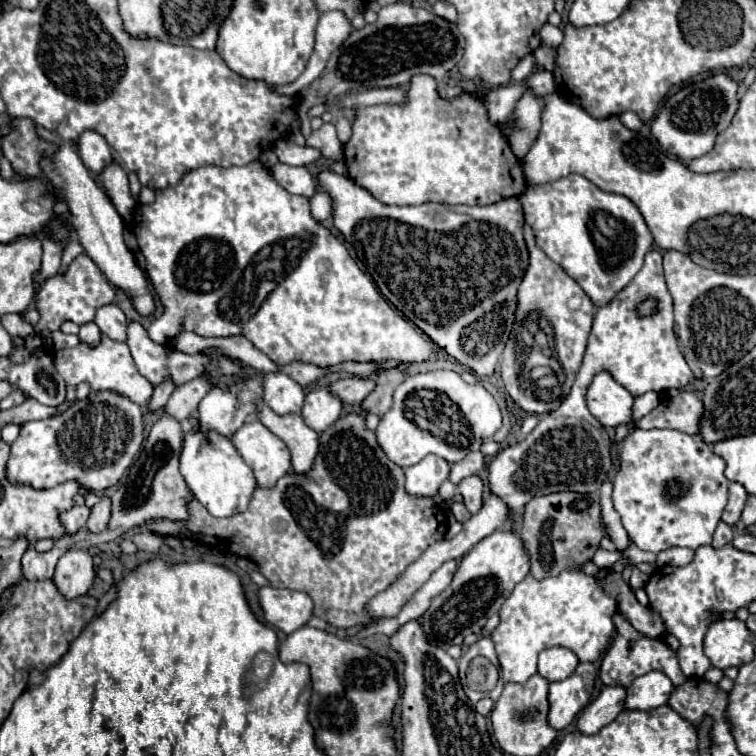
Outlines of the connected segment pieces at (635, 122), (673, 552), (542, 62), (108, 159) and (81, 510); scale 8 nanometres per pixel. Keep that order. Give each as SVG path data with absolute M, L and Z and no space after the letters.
M623 112L623 114L619 116L619 120L623 120L623 124L625 124L629 130L633 130L633 132L637 132L637 130L643 126L643 122L639 120L639 116L633 114L633 112Z
M669 548L669 550L663 550L657 554L657 564L659 566L665 566L665 564L671 564L671 566L685 566L693 560L693 550L691 548Z
M541 44L541 46L539 46L539 50L537 50L535 60L537 60L537 64L539 64L539 66L543 66L545 70L553 70L553 62L555 62L555 50Z
M91 130L83 132L83 136L79 136L77 152L93 176L99 176L115 160L113 152L111 152L109 144L103 140L103 136L99 136L97 132L91 132Z
M73 506L71 510L61 514L61 522L65 528L65 534L75 534L79 528L85 526L89 516L89 508L87 506Z

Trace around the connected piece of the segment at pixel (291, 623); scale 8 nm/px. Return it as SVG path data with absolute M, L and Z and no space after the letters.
M273 586L259 588L259 602L265 612L265 620L291 634L303 628L313 618L313 600L299 590L279 590Z

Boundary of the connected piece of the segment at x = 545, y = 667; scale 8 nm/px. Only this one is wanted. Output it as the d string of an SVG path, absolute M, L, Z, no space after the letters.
M555 646L555 648L547 648L539 654L539 674L543 678L547 678L549 682L565 680L567 676L573 674L577 664L579 664L579 658L569 648Z

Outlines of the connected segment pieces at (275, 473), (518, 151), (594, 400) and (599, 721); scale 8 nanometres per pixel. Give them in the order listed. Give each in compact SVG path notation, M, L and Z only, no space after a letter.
M259 420L245 422L231 436L231 442L245 464L255 472L259 486L269 488L275 480L279 480L279 476L291 472L291 456L287 446Z
M525 92L521 100L517 102L513 116L517 116L517 122L515 122L515 134L511 136L509 144L511 144L513 154L519 160L523 160L539 132L539 120L541 120L539 98L531 92Z
M597 372L585 394L589 412L605 426L615 428L623 422L631 422L633 396L613 380L609 372Z
M605 686L601 694L579 714L577 730L581 730L583 734L599 732L599 728L607 726L615 720L615 716L619 716L619 712L623 712L625 696L625 686Z

